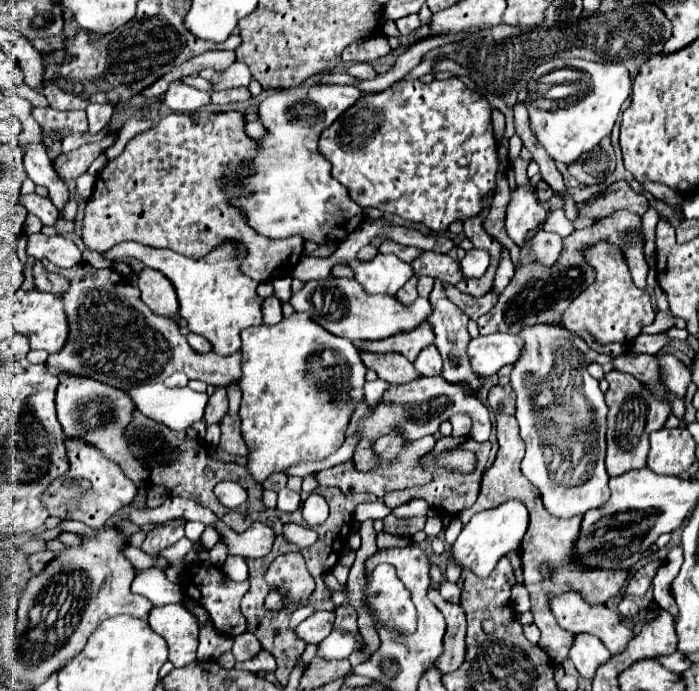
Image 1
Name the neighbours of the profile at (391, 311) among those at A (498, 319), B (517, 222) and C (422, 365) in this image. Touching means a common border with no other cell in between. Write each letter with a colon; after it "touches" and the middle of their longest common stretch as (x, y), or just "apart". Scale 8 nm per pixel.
A: apart
B: apart
C: apart

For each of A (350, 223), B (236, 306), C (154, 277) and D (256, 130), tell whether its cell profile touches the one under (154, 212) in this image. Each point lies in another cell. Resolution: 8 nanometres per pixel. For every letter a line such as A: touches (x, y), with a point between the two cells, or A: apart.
A: touches (259, 233)
B: touches (191, 257)
C: apart
D: touches (246, 133)

